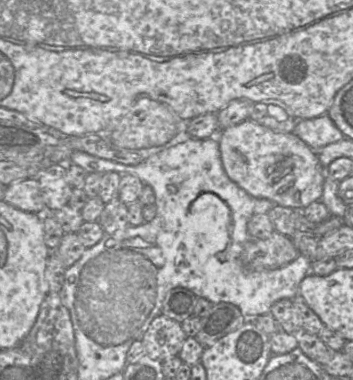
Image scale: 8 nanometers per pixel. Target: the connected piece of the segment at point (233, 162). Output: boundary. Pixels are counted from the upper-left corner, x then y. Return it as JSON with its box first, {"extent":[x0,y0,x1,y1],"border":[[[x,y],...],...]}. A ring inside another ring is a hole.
{"extent":[214,119,326,209],"border":[[[248,119],[221,129],[214,137],[218,139],[222,165],[227,176],[250,195],[294,209],[303,209],[312,202],[320,201],[326,179],[326,167],[320,162],[317,152],[294,133],[277,132]]]}

